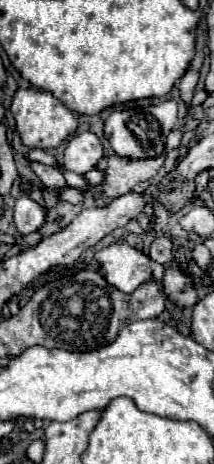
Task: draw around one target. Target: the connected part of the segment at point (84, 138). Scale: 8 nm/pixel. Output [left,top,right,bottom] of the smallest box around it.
[65,132,103,174]

